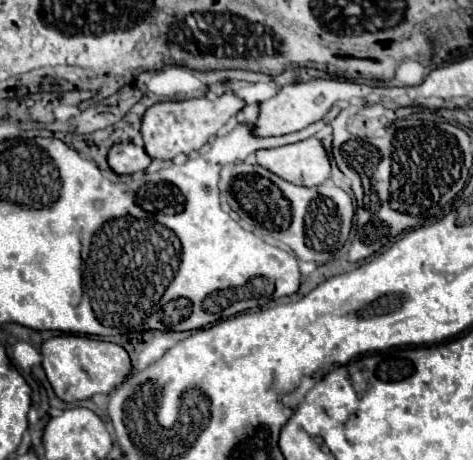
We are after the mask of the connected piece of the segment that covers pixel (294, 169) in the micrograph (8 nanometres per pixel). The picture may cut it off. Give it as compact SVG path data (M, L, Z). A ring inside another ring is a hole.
M308 138L280 148L258 150L256 158L260 166L296 186L314 188L332 176L328 152L318 138Z

